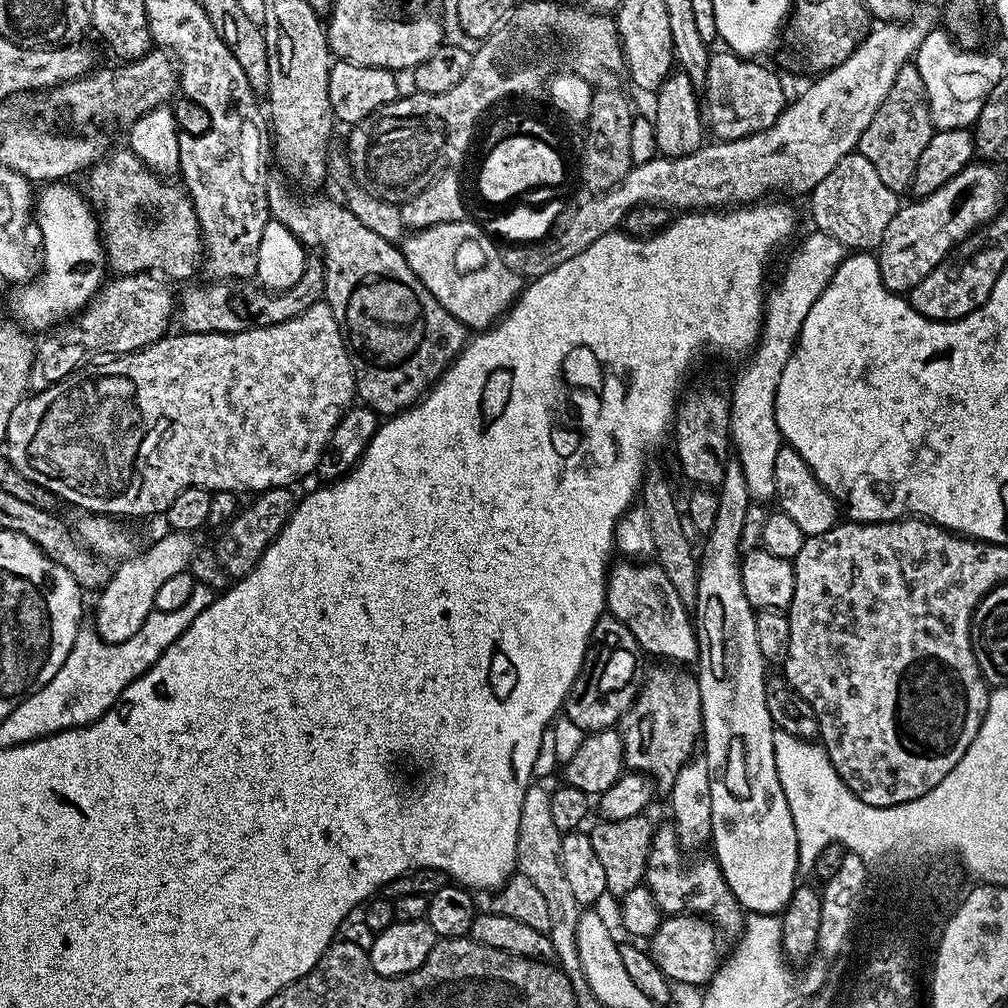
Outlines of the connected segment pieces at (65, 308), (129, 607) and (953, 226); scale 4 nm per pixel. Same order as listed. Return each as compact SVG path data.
M64 188L57 194L56 217L44 232L42 271L34 282L17 287L12 296L11 319L19 327L44 334L63 325L69 318L81 313L105 283L106 257L102 233L97 213L89 208L72 188Z
M165 531L165 536L157 544L149 546L145 552L139 551L115 565L111 579L99 589L100 601L96 604L94 627L101 640L107 644L121 644L126 638L134 638L142 630L148 613L153 611L158 598L158 590L174 574L189 571L191 560L202 547L197 533Z
M973 162L946 186L934 190L934 194L913 199L913 204L905 203L890 218L886 234L878 249L882 282L892 292L908 294L926 274L945 263L953 255L955 244L960 244L975 228L983 229L992 223L1000 209L1005 207L1004 176L999 167L987 162Z

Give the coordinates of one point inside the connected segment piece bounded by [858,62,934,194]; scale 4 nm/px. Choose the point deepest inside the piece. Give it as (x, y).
(894, 141)

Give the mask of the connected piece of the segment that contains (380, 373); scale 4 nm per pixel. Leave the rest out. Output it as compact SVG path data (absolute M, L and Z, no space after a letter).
M272 186L268 189L268 210L271 219L286 225L304 245L305 249L316 250L316 247L321 248L319 251L322 253L324 271L326 272L324 300L337 317L342 318L348 313L352 298L358 290L362 290L364 286L368 286L372 282L378 282L380 276L384 276L386 280L398 280L400 278L402 286L418 292L418 312L416 314L420 316L424 330L422 330L420 338L408 338L402 346L406 348L404 356L410 356L412 360L406 366L352 366L352 373L356 379L356 396L359 403L363 407L371 408L381 417L399 416L401 412L405 412L413 404L420 403L425 393L444 375L448 365L464 351L466 343L464 325L460 323L458 318L454 318L454 314L450 314L440 305L434 298L434 294L424 291L424 283L410 270L403 251L395 243L387 241L386 238L380 238L367 226L362 226L362 222L358 222L358 218L354 218L354 214L343 203L335 204L332 200L303 200L300 196L287 196L282 189Z

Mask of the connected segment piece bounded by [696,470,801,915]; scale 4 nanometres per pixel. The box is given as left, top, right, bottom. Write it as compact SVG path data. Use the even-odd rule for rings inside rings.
M736 470L730 478L718 488L719 508L717 520L714 522L712 532L706 536L708 545L704 548L704 556L699 561L700 585L698 586L698 639L700 642L700 654L698 657L698 679L700 682L700 697L702 698L702 718L704 730L702 733L702 758L708 763L708 777L710 778L710 822L712 823L712 839L710 848L713 848L714 859L719 862L722 874L730 886L736 901L740 903L745 913L760 912L762 915L783 913L784 907L790 902L792 891L798 886L796 872L801 871L800 859L798 858L798 834L794 830L794 818L790 814L790 806L786 802L786 794L782 790L782 782L778 778L778 770L774 762L774 725L770 718L770 710L766 710L766 661L762 658L762 650L758 650L758 634L756 633L756 612L750 601L746 598L746 590L742 590L742 578L740 577L740 539L742 538L742 526L746 526L746 510L750 506L748 487L744 485L744 475Z

